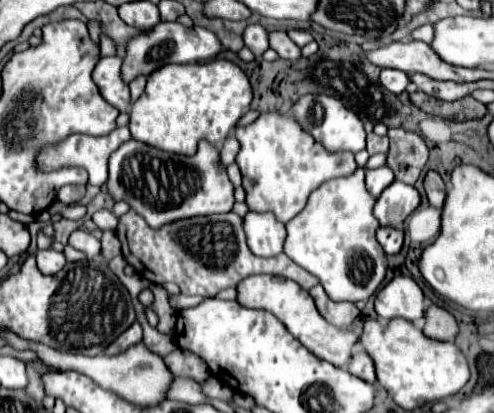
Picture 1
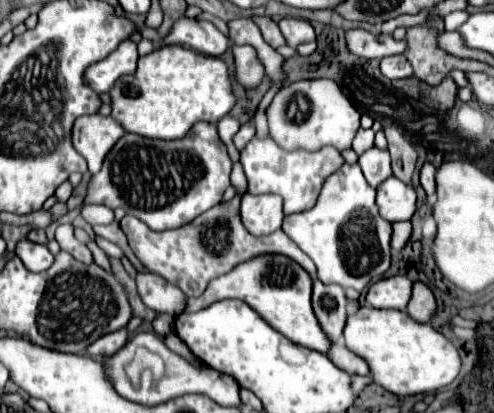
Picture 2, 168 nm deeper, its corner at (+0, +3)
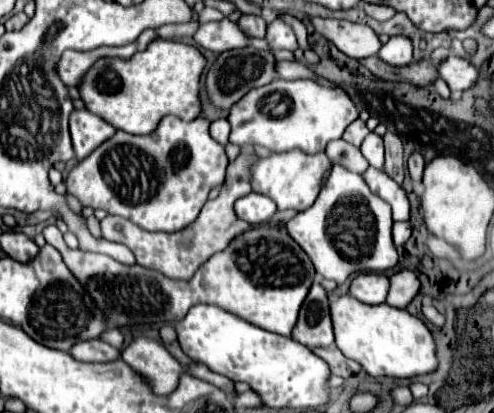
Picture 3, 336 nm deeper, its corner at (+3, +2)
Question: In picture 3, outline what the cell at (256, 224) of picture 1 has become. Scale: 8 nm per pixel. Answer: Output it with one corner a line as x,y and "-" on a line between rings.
255,191
235,201
237,217
247,223
263,223
263,221
271,219
275,215
275,211
277,211
275,203
267,195
261,195

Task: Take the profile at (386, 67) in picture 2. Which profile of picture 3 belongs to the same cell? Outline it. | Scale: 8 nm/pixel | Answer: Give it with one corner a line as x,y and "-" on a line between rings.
393,35
381,49
379,57
389,65
409,65
413,61
413,43
405,35

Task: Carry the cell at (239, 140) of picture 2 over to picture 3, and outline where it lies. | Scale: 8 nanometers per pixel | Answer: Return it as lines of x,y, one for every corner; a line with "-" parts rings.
283,79
251,89
229,109
229,141
241,147
261,145
275,153
293,149
299,149
303,153
321,153
325,151
325,145
333,139
339,139
347,125
357,117
359,111
343,89
329,89
311,79

